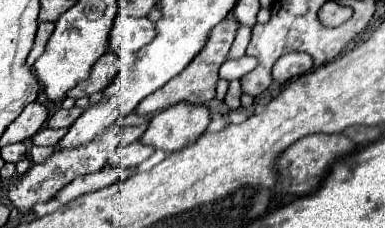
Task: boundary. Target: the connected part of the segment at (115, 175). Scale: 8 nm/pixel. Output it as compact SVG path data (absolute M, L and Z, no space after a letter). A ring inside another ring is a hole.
M105 165L101 171L83 175L79 179L75 179L73 183L69 183L67 187L63 187L63 191L59 191L59 195L55 199L63 201L63 203L73 201L79 195L85 195L85 193L91 193L91 191L103 189L103 187L115 183L115 181L121 181L121 179L129 177L131 171L133 169L129 169L129 167L111 167L111 165Z

